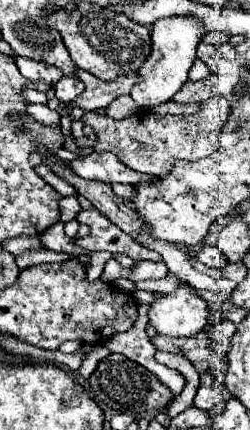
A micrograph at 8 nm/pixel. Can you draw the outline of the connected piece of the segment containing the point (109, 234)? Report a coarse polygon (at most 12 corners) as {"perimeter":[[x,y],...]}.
{"perimeter":[[81,209],[90,235],[74,243],[86,251],[124,253],[134,261],[162,261],[138,245],[98,209]]}

